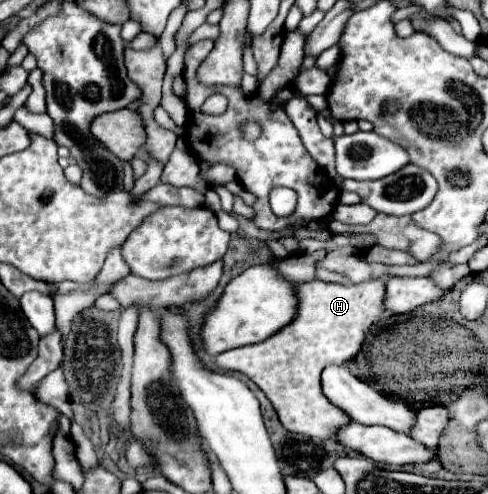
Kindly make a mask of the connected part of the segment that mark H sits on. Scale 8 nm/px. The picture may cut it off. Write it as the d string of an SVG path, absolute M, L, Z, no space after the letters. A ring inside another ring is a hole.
M383 279L377 281L365 281L357 285L341 285L341 283L325 283L325 281L309 281L309 283L299 283L297 285L297 315L295 319L279 329L271 339L265 339L263 343L257 345L247 345L247 347L237 347L231 351L225 351L223 355L217 355L215 363L221 371L235 371L247 375L273 403L277 417L287 431L309 435L309 437L319 437L319 439L335 439L335 431L349 423L351 419L331 405L325 395L321 393L321 371L329 363L343 365L349 359L353 359L369 331L369 327L385 313L383 309Z

